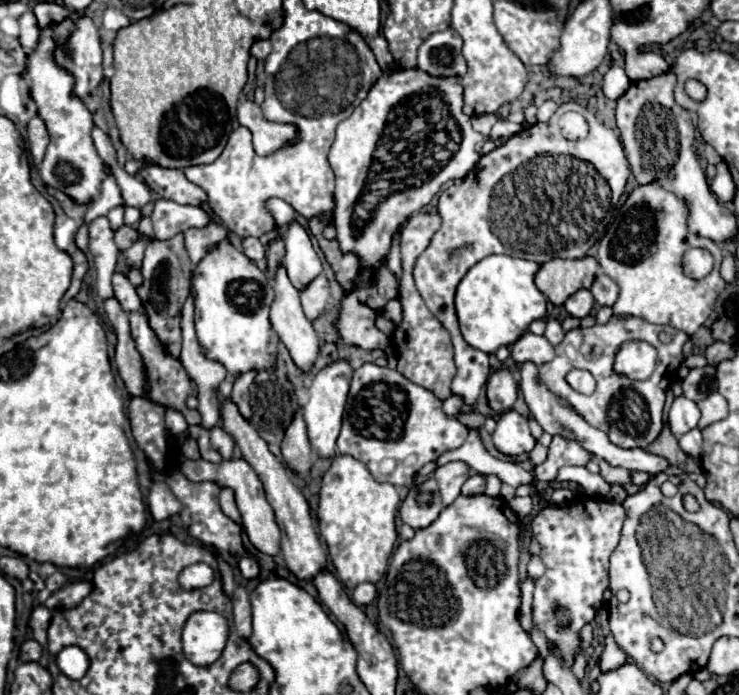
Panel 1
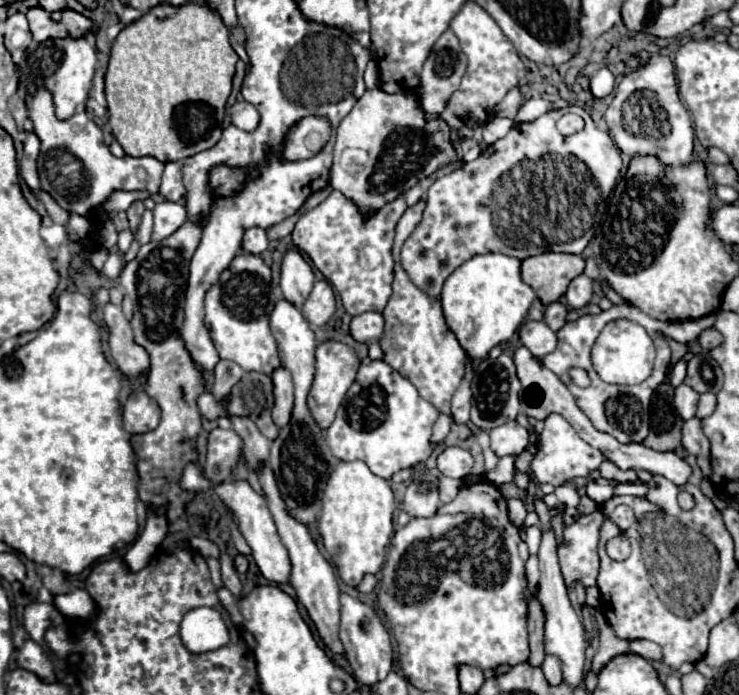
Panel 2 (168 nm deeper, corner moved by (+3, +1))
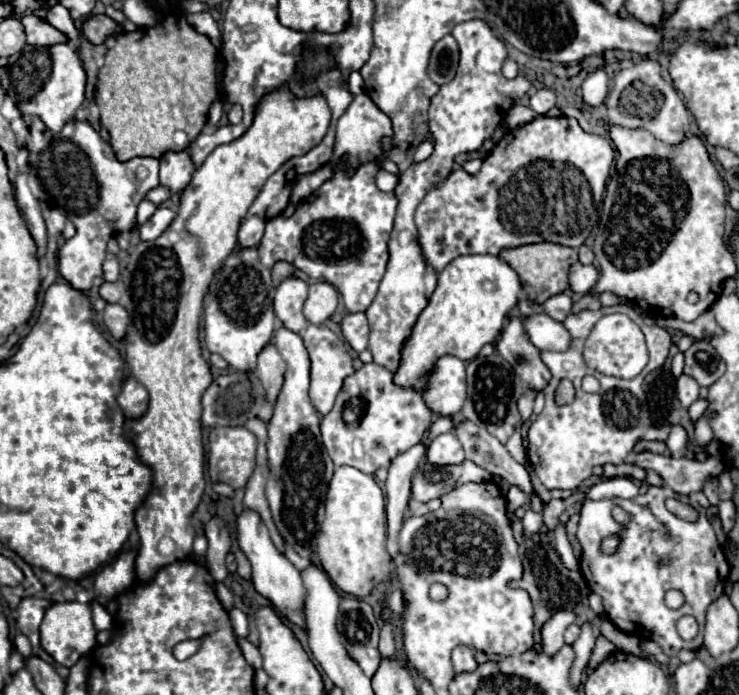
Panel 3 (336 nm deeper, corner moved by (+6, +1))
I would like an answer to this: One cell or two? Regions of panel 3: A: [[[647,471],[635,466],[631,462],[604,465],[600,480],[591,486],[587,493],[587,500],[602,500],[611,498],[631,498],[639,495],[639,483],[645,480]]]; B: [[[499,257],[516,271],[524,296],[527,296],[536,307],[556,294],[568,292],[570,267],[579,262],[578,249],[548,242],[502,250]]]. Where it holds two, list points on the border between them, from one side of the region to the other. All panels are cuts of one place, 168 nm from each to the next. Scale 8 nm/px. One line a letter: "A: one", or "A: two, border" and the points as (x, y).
A: two, border (603, 479), (620, 476), (632, 477), (639, 482)
B: one

